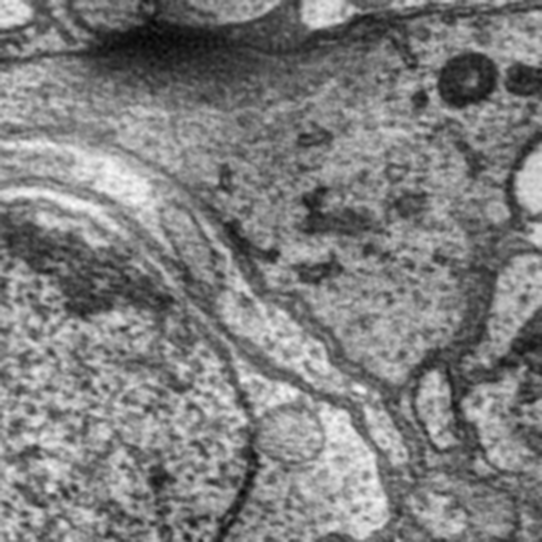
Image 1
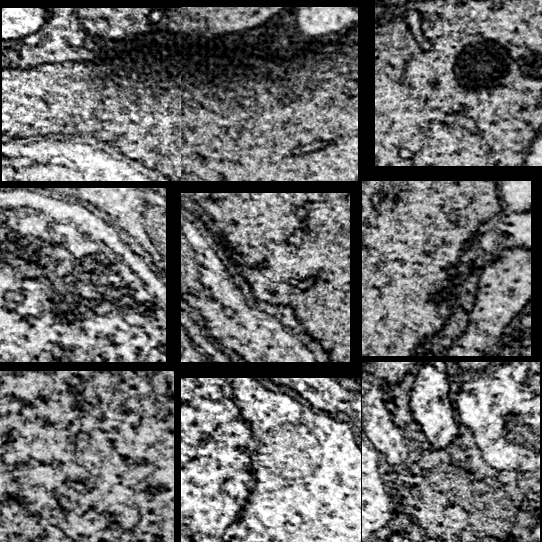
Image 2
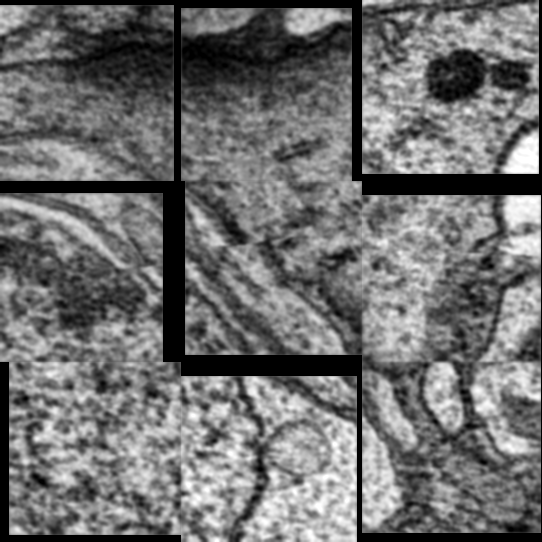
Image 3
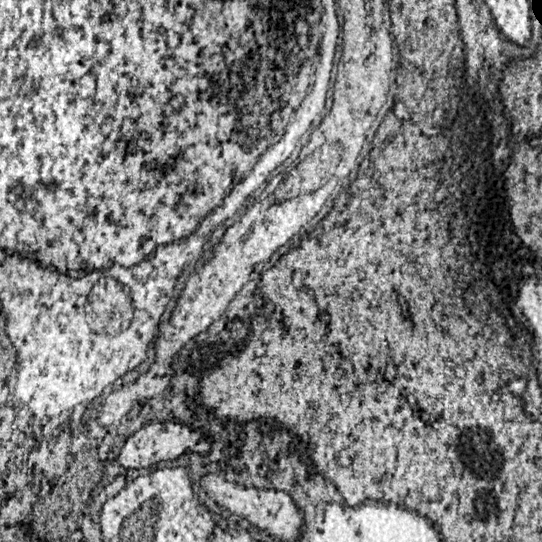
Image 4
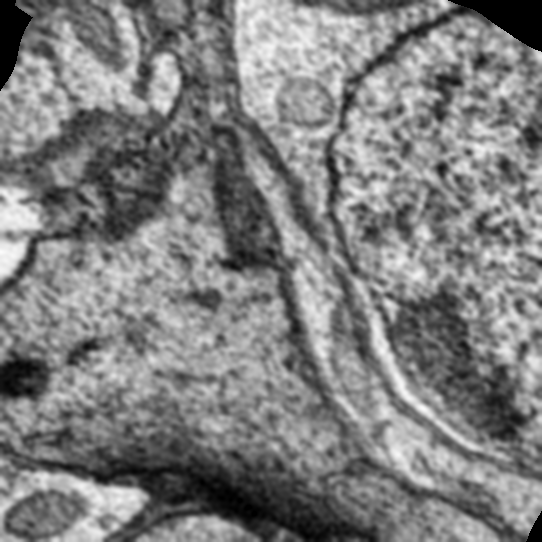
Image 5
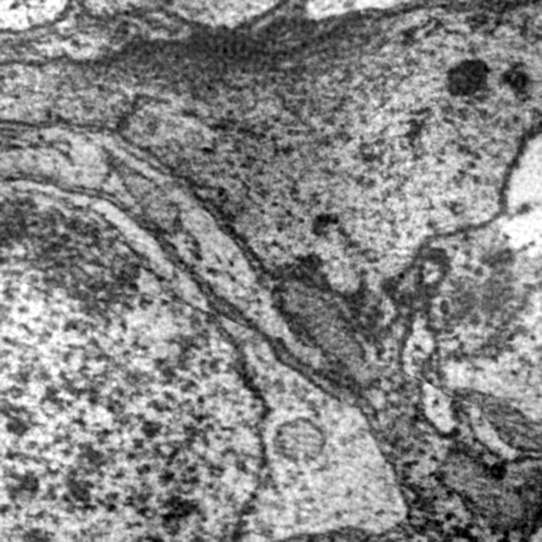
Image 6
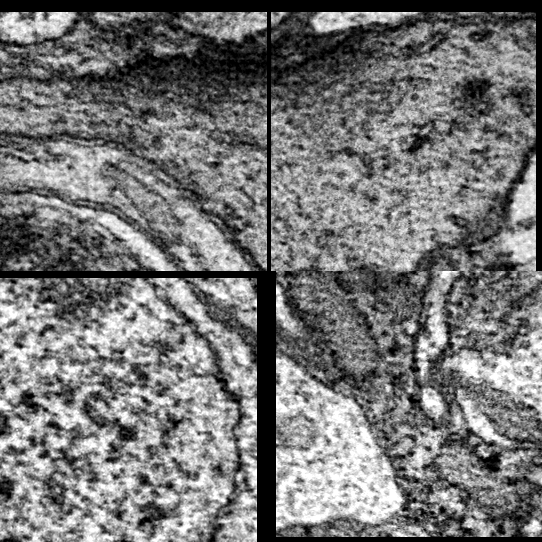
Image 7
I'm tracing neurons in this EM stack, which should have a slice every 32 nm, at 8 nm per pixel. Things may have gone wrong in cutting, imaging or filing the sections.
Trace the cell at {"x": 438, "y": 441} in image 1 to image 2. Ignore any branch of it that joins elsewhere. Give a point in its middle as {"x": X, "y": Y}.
{"x": 430, "y": 403}

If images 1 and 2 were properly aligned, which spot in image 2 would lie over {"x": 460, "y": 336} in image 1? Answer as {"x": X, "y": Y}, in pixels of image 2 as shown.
{"x": 449, "y": 330}

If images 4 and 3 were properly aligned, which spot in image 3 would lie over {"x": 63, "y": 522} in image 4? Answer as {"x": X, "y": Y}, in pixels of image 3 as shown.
{"x": 511, "y": 491}

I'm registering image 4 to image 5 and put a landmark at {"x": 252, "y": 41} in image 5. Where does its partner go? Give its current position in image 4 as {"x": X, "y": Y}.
{"x": 78, "y": 383}

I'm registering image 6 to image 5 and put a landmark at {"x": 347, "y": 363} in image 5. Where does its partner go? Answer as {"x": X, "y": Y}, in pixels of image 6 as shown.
{"x": 167, "y": 215}

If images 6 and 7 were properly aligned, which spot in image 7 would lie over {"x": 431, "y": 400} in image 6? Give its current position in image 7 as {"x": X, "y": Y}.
{"x": 425, "y": 392}

